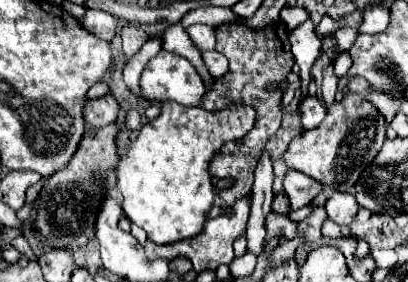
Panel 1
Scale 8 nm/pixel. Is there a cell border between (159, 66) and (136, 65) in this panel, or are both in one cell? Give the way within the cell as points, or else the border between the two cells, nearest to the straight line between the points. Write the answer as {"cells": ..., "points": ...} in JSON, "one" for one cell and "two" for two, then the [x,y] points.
{"cells":"two","points":[[142,98],[142,90],[140,83],[142,73],[145,71],[146,65],[155,56],[157,56],[157,54],[161,52],[161,50],[164,49]]}

